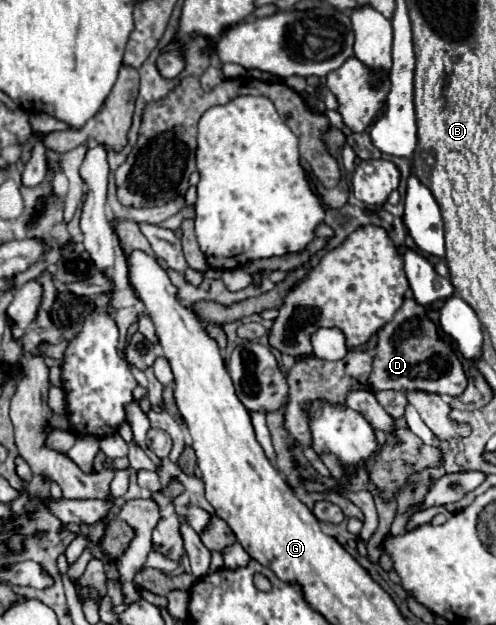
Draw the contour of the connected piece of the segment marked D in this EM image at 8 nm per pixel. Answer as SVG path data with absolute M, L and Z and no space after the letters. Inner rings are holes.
M404 300L396 316L378 332L376 356L368 378L370 390L398 390L408 392L436 392L440 396L458 396L466 388L466 374L452 340L442 338L440 328L426 316L424 306L416 300Z

